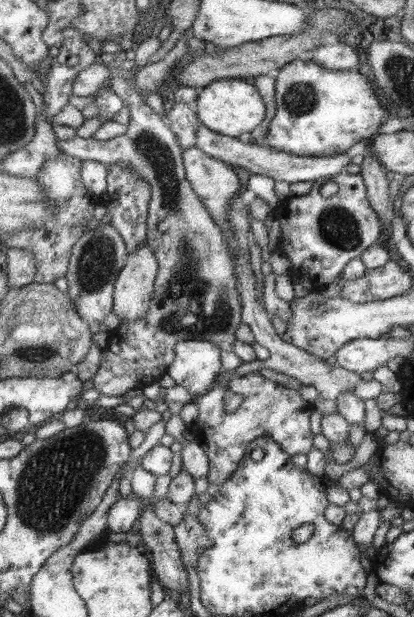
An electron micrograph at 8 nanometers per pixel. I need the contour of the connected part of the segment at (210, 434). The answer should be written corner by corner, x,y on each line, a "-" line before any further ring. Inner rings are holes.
264,372
231,377
227,386
215,384
215,387
211,387
205,395
195,398
193,403
197,406
198,416
191,425
188,425
187,430
199,441
199,445
203,447
203,451
208,457
210,470
206,478
209,483
223,484
235,472
235,469
239,468
239,463
245,459
251,441
260,437
274,438
291,456
301,455
301,453
307,454
313,449
313,433
309,429
309,413
315,407
309,405
309,402
303,399
299,391
279,384
273,379
268,379
-
227,391
233,391
243,397
241,405
234,412
227,412
224,408
224,397

